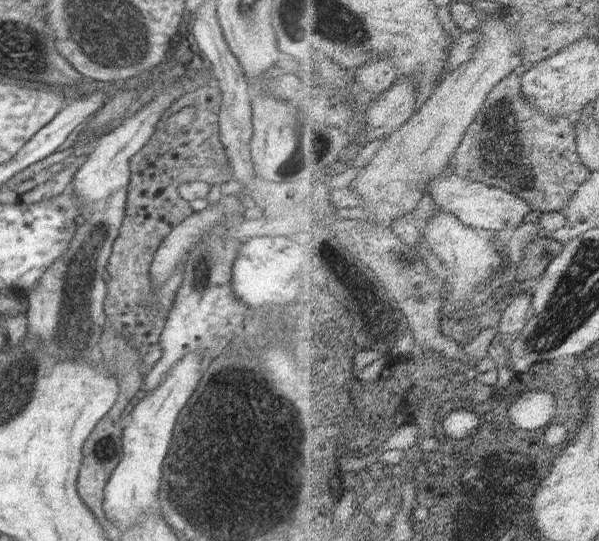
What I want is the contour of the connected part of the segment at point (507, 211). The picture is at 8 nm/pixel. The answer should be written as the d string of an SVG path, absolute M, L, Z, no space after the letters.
M454 171L448 177L437 176L427 185L434 201L452 212L453 216L460 217L467 225L481 229L490 234L490 230L500 230L502 236L520 228L526 216L532 213L534 206L521 195L514 194L501 186L492 186L484 182L476 182L464 178Z

